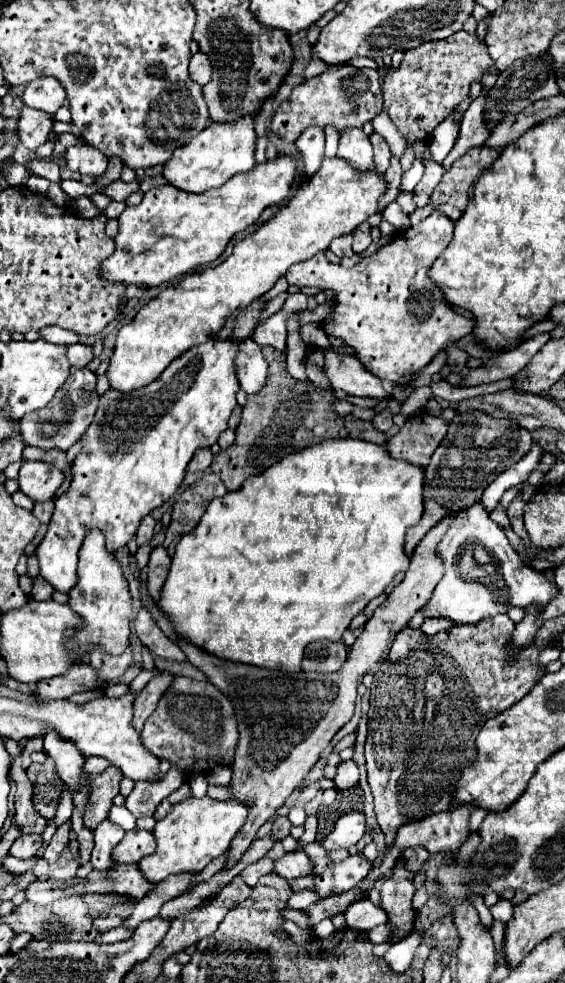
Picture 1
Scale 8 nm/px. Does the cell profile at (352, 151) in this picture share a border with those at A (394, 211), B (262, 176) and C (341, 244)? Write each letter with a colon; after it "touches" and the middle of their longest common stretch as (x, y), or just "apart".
A: apart
B: apart
C: apart

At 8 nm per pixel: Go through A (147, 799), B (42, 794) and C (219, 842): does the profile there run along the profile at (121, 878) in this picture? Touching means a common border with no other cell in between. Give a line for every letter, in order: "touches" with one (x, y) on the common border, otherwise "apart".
A: apart
B: apart
C: touches (143, 875)

